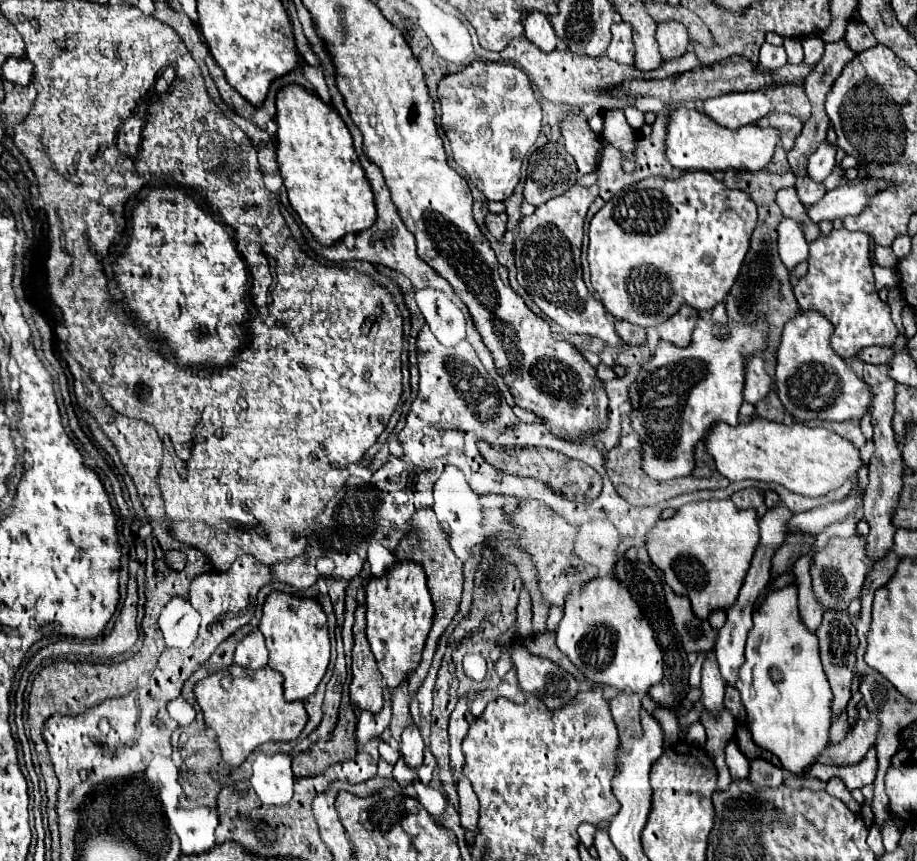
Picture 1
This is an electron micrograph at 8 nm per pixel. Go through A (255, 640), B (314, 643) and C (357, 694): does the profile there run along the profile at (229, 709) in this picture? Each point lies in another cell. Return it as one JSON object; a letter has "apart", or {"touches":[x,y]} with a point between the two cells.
{"A":{"touches":[249,668]},"B":{"touches":[282,686]},"C":"apart"}

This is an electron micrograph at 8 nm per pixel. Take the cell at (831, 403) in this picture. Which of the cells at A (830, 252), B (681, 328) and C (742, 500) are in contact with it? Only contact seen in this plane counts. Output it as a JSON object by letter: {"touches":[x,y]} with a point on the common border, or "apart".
{"A":{"touches":[832,332]},"B":"apart","C":"apart"}

